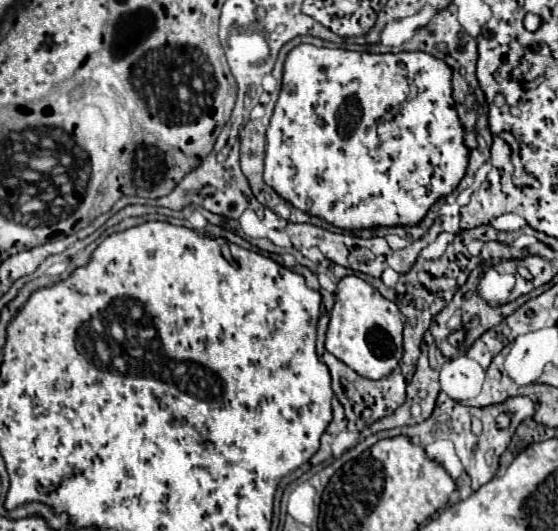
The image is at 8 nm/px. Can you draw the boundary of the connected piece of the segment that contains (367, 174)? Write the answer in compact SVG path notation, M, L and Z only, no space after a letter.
M315 45L295 47L287 55L283 87L275 103L271 125L267 129L267 153L265 153L265 171L263 171L265 183L273 187L275 193L285 201L289 201L293 207L309 215L321 217L339 229L373 229L373 227L395 227L395 225L407 227L407 225L419 223L437 199L449 195L459 185L467 169L469 153L465 153L461 121L457 121L457 113L453 113L449 73L451 69L443 61L437 61L435 57L429 57L427 53L421 53L421 51L397 53L397 55L395 53L371 55L371 53L327 49L327 47L315 47Z

